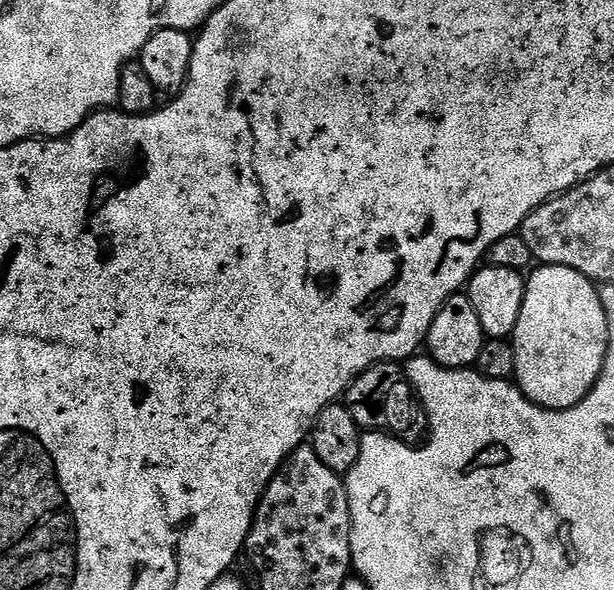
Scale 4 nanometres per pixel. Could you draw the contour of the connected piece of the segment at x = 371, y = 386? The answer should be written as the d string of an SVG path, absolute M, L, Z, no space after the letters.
M384 362L367 368L351 383L345 393L349 414L359 423L360 429L388 434L407 432L421 417L421 405L415 388L407 381L407 373L398 363Z

